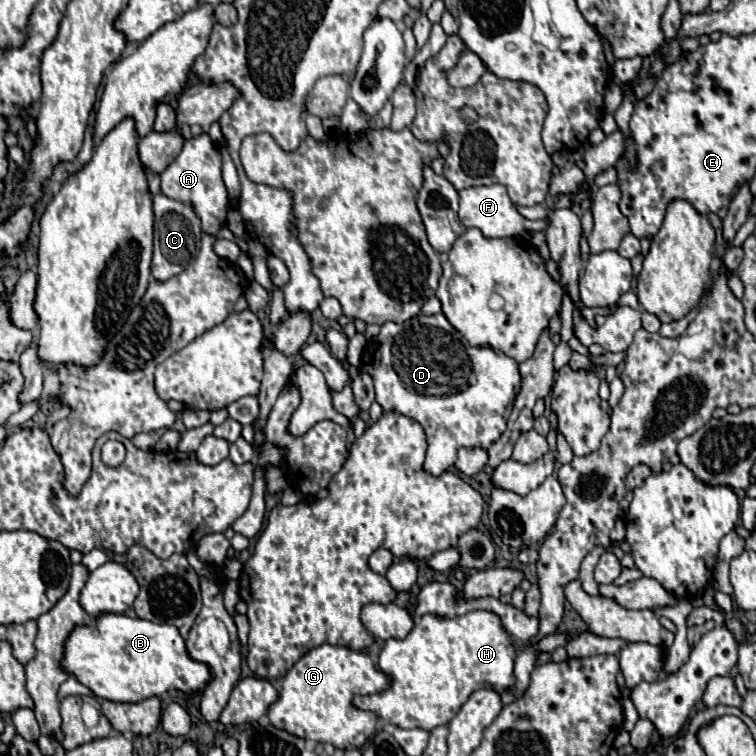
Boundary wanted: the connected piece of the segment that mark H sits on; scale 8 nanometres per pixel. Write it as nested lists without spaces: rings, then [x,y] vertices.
[[[470,611],[454,619],[424,615],[406,639],[388,639],[380,651],[378,669],[390,677],[390,687],[374,695],[358,695],[352,703],[358,709],[372,711],[378,719],[384,719],[390,725],[406,729],[420,727],[430,731],[438,725],[448,725],[474,691],[490,687],[498,693],[504,693],[504,689],[514,685],[514,657],[516,651],[508,633],[502,629],[500,619],[490,611]]]

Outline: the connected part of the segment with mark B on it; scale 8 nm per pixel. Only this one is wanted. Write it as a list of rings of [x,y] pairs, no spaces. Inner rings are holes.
[[[128,615],[98,617],[96,623],[74,627],[64,643],[62,669],[86,685],[98,699],[138,703],[170,689],[192,693],[210,681],[210,669],[188,657],[182,635],[174,625],[130,619]]]

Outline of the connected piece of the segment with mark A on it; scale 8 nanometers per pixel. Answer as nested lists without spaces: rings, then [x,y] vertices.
[[[208,133],[198,135],[196,139],[188,139],[180,151],[180,155],[164,169],[162,173],[162,193],[166,197],[192,203],[196,215],[202,221],[202,231],[208,235],[216,235],[218,229],[226,221],[228,213],[228,191],[222,181],[222,159],[216,143]]]

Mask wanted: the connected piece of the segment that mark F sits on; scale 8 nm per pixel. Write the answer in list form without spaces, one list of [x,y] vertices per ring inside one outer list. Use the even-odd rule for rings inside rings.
[[[500,183],[490,185],[490,187],[468,187],[468,189],[460,191],[458,217],[464,223],[464,227],[478,227],[486,237],[518,237],[524,233],[532,235],[536,231],[544,231],[544,227],[548,226],[548,218],[530,221],[530,219],[522,217],[516,209],[516,205],[510,201],[506,187]]]

